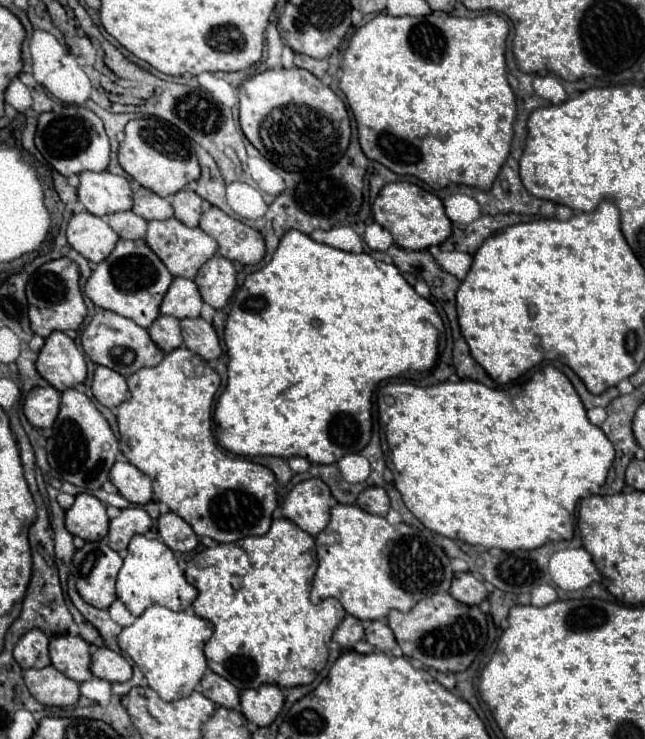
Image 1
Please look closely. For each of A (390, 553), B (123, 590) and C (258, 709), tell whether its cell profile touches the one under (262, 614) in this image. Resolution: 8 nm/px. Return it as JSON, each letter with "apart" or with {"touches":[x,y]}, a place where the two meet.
{"A":{"touches":[312,580]},"B":{"touches":[193,586]},"C":{"touches":[265,684]}}

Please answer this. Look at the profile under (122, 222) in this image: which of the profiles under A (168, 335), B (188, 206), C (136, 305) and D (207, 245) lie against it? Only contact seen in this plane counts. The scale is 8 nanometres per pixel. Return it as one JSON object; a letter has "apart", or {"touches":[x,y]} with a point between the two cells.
{"A":"apart","B":"apart","C":{"touches":[131,239]},"D":{"touches":[146,230]}}

